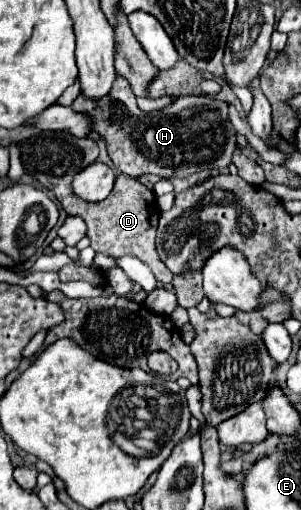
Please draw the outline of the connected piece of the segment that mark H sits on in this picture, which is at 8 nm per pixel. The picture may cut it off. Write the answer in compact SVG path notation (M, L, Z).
M117 75L105 101L89 101L89 97L81 95L73 101L75 111L89 113L95 119L93 129L105 137L109 155L119 171L129 177L151 173L163 179L173 179L189 177L199 171L225 169L231 163L237 141L235 129L227 119L225 101L217 101L209 95L185 95L177 97L173 105L161 111L143 113L131 91L133 89L129 89L125 77Z

